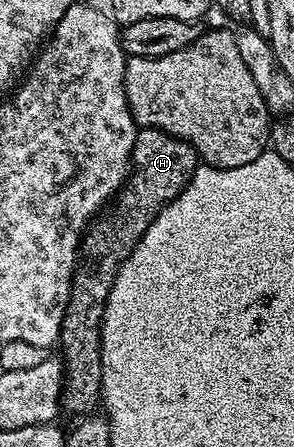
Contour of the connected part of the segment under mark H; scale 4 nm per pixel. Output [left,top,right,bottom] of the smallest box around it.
[58,128,199,417]

